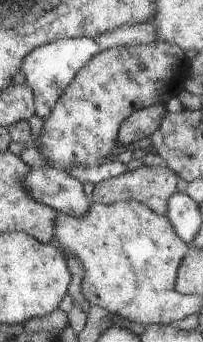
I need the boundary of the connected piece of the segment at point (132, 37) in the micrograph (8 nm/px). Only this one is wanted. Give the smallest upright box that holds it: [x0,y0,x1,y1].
[95,21,157,49]

